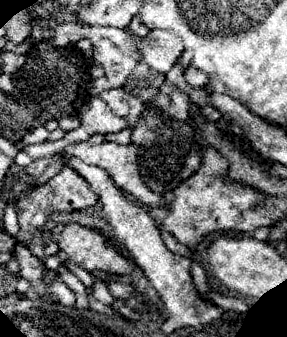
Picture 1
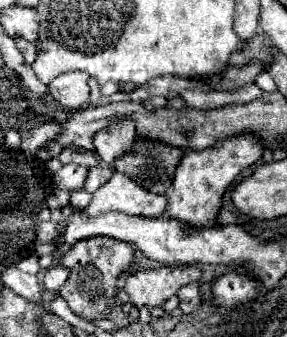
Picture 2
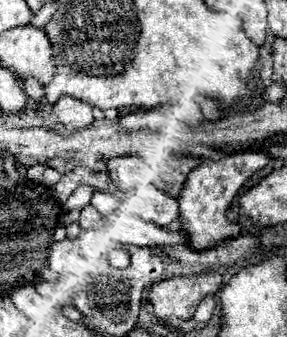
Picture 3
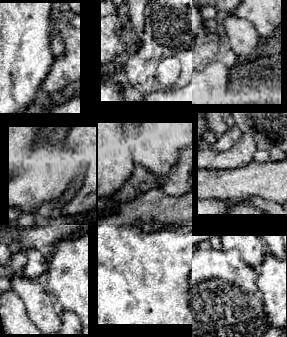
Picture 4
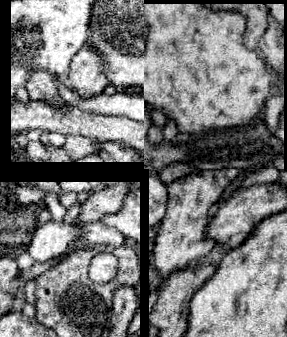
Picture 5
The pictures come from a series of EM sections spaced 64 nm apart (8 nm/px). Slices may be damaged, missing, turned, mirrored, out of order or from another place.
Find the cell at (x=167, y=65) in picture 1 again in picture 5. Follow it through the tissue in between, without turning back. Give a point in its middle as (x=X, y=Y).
(x=86, y=78)

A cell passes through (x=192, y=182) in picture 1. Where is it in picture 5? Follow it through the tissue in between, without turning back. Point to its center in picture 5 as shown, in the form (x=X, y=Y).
(x=182, y=237)

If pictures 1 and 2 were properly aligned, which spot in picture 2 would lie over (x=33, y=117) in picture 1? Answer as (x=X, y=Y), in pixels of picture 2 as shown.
(x=25, y=225)

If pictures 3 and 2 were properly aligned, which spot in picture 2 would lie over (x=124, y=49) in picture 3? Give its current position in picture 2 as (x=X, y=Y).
(x=121, y=28)

